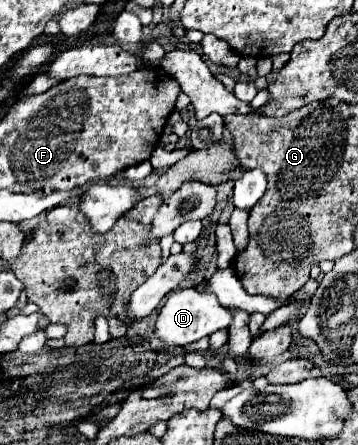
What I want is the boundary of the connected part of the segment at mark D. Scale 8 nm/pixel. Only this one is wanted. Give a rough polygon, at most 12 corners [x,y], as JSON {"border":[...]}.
{"border":[[214,293],[168,295],[156,335],[184,347],[232,323]]}

